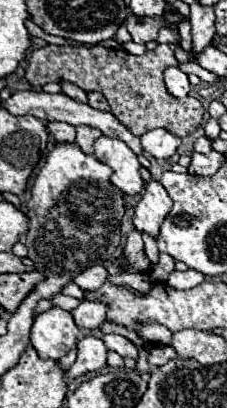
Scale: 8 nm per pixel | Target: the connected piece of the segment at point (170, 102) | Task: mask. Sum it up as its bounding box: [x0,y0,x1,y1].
[25,45,203,137]

